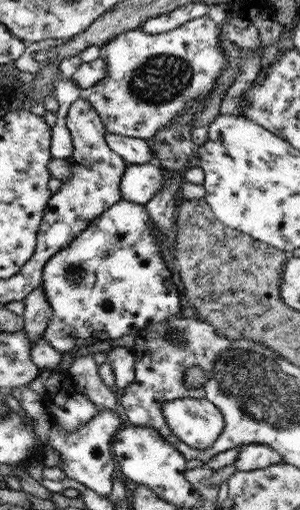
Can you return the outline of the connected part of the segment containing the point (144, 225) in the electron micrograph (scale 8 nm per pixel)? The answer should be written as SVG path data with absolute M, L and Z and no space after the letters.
M120 200L104 210L92 226L88 226L68 247L61 249L44 264L41 286L52 308L52 318L43 337L58 353L66 354L75 347L118 339L180 314L185 300L180 299L180 291L168 291L174 283L170 269L162 259L160 243L154 237L150 218L144 205Z

